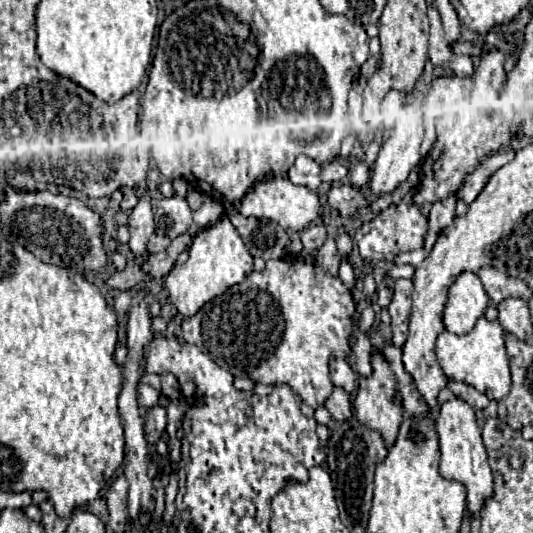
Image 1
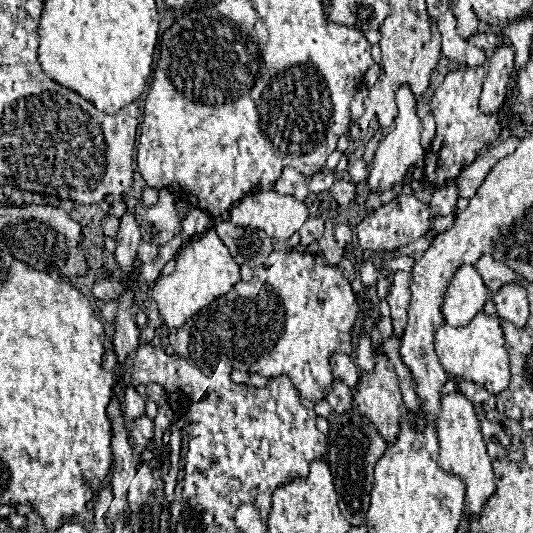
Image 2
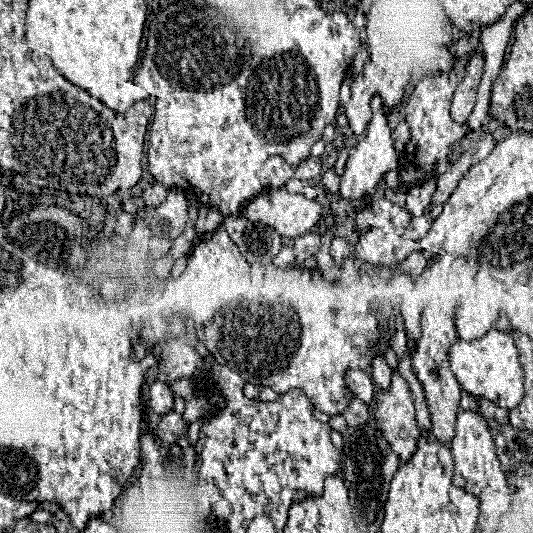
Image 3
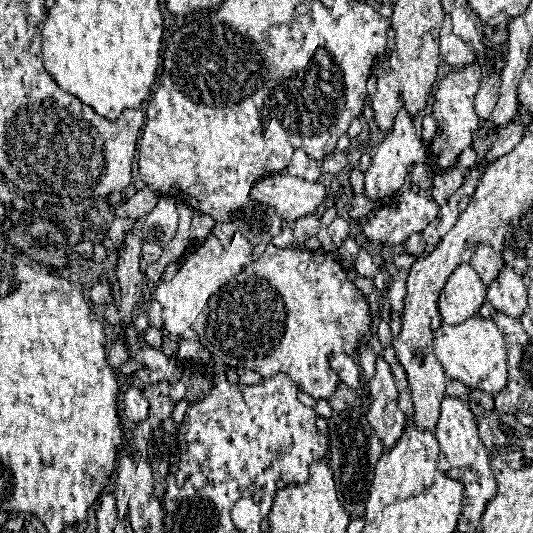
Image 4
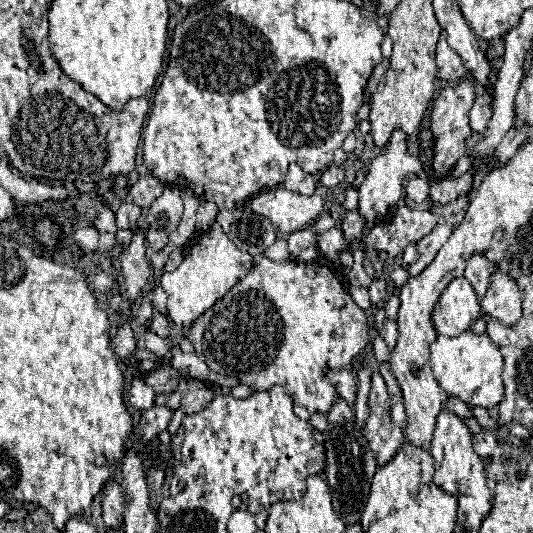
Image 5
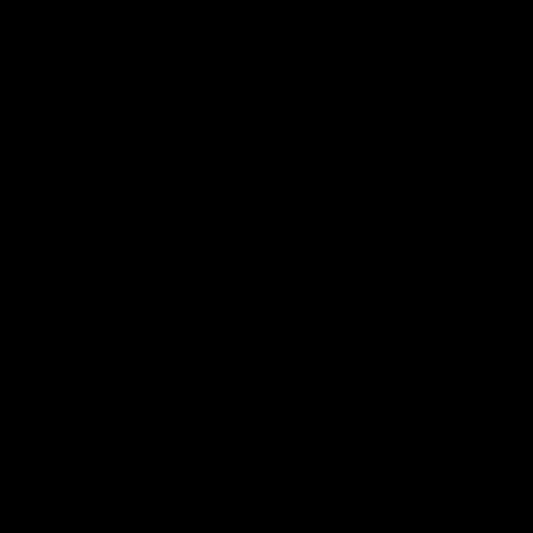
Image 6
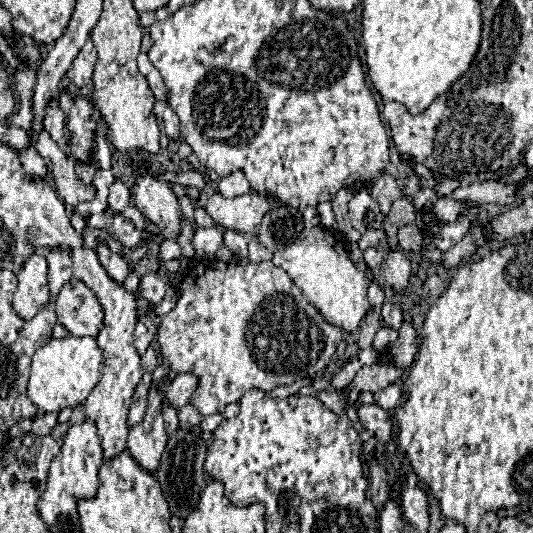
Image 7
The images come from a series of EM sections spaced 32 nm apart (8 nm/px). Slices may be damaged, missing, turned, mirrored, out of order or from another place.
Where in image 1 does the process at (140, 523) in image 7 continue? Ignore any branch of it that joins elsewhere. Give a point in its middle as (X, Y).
(416, 518)

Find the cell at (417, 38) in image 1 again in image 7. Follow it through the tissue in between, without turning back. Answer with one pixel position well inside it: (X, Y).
(119, 93)

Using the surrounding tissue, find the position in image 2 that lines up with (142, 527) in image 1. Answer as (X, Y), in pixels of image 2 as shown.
(142, 518)

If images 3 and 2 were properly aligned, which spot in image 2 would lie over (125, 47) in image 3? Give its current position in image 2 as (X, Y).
(139, 61)

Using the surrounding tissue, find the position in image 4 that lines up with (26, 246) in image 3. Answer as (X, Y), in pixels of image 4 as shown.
(17, 252)

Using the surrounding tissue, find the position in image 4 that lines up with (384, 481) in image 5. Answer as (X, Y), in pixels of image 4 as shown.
(389, 469)

